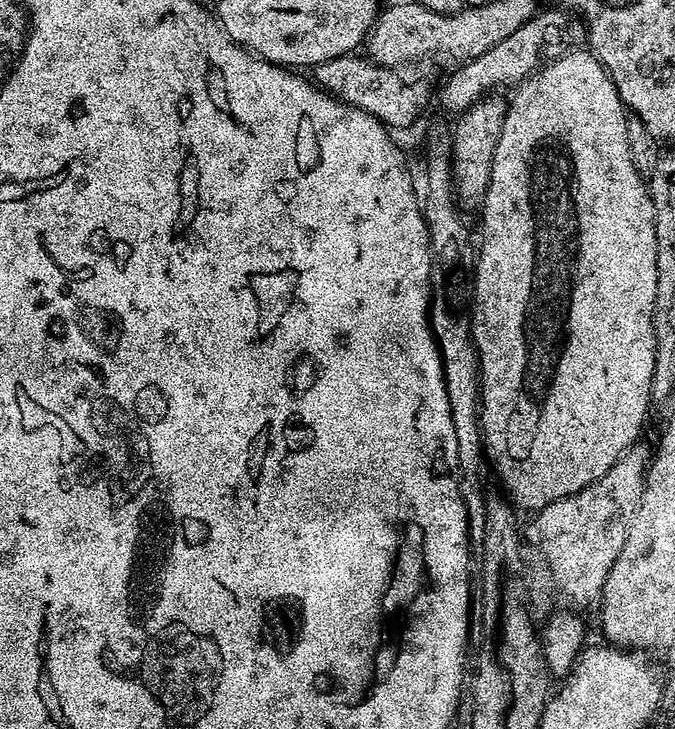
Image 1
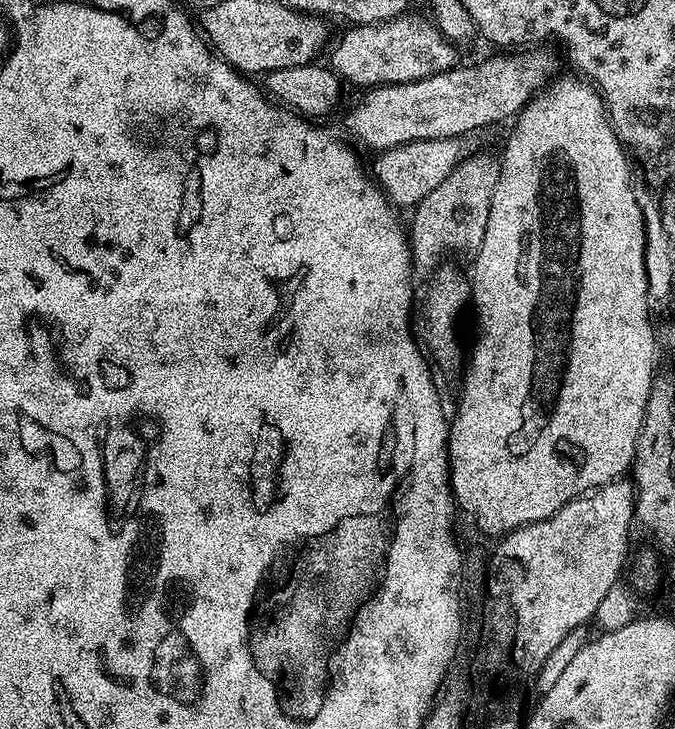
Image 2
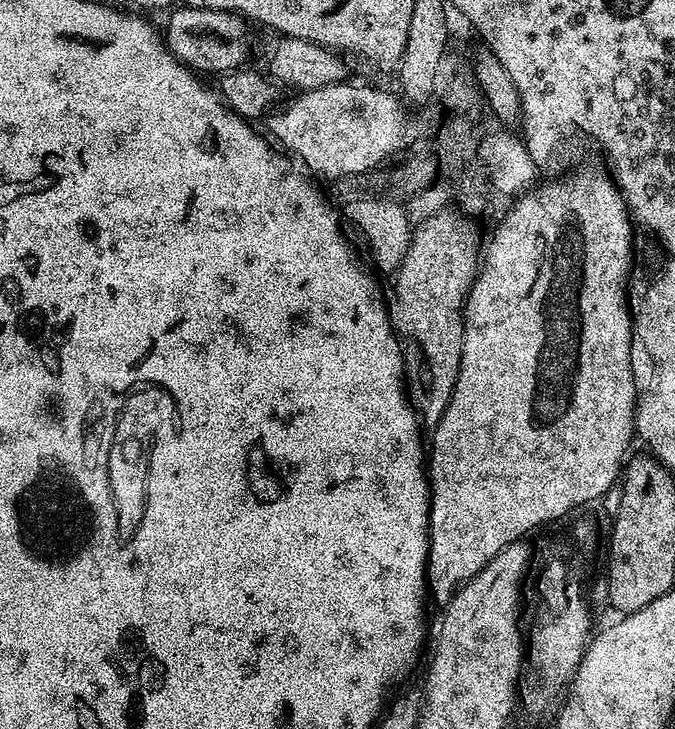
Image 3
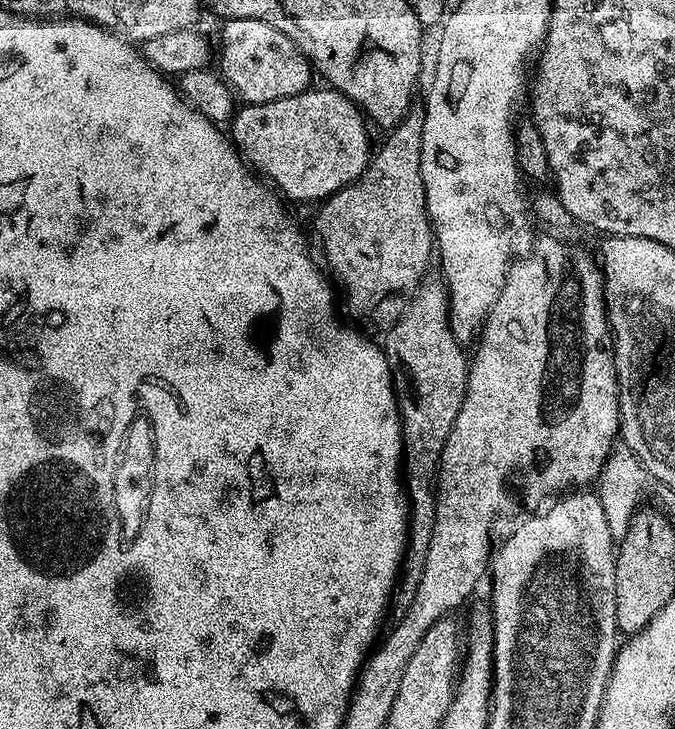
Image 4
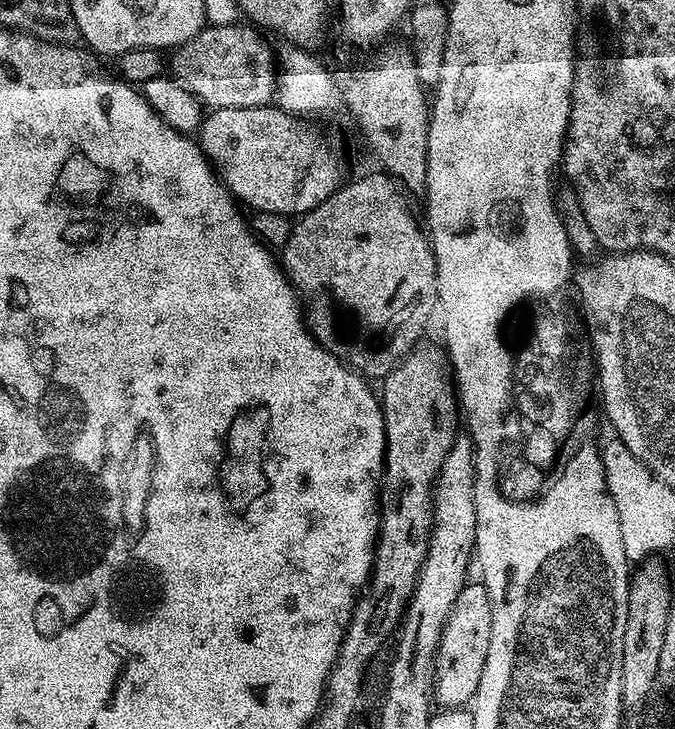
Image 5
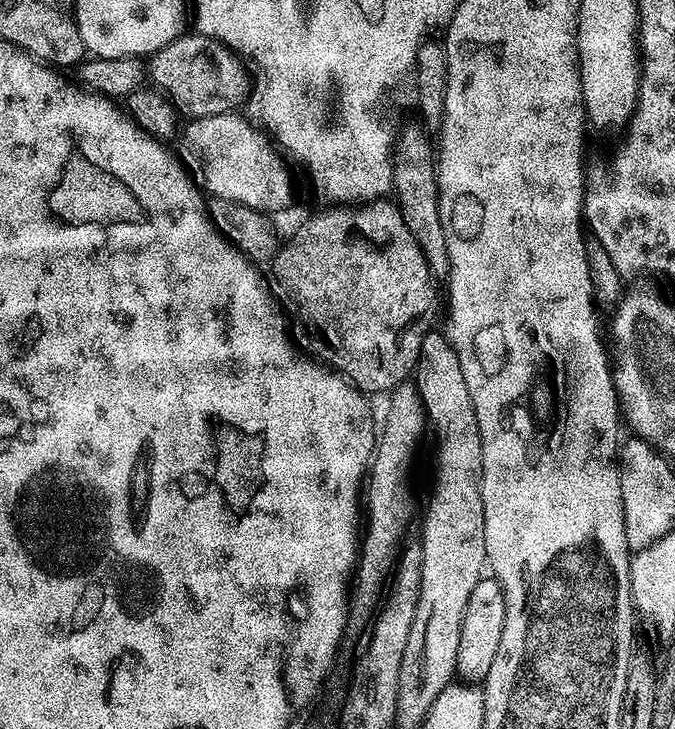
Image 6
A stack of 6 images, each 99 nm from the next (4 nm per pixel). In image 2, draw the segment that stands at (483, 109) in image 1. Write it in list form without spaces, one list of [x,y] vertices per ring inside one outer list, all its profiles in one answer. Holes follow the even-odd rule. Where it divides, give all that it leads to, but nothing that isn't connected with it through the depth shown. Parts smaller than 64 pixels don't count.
[[[476,152],[473,156],[465,155],[451,174],[438,186],[434,187],[420,200],[412,213],[412,232],[410,228],[410,247],[412,249],[412,263],[426,274],[437,269],[447,252],[456,256],[475,257],[482,246],[482,238],[486,238],[486,222],[490,218],[490,201],[494,199],[494,186],[498,186],[500,177],[500,162],[488,152]]]

